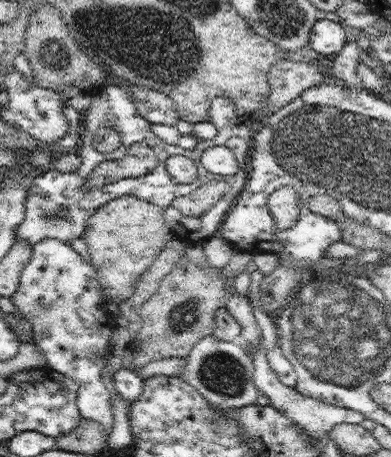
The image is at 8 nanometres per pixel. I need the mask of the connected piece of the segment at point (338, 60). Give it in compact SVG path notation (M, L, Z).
M346 41L345 46L332 56L333 76L337 85L346 87L361 87L361 79L357 77L357 65L360 48L355 41Z

